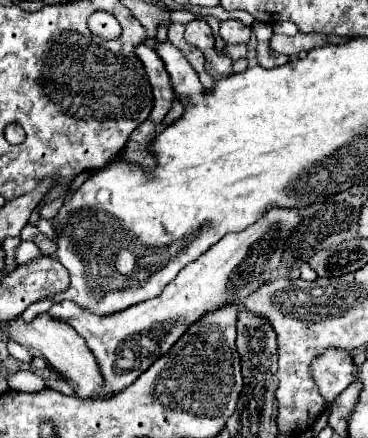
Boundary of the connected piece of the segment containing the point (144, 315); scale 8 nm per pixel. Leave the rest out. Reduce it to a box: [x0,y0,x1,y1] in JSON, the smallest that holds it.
[48,207,302,393]

